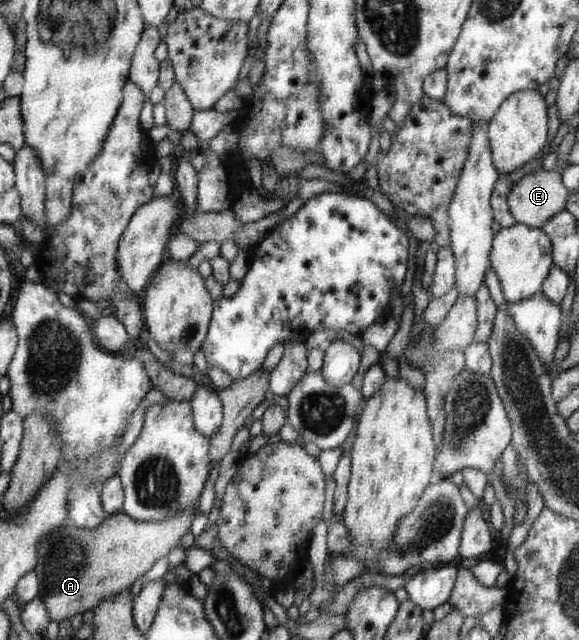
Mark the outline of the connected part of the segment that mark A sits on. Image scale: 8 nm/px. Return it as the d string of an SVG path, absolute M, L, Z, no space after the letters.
M196 503L196 508L192 506L188 508L187 511L184 512L176 512L174 516L167 517L164 520L158 521L140 521L136 520L133 517L130 517L128 514L122 511L121 513L114 514L108 516L104 519L103 523L100 524L96 529L82 529L80 526L75 526L70 522L65 522L60 529L56 529L56 533L52 533L50 537L46 537L43 543L39 545L38 553L37 553L37 564L34 567L34 571L37 573L37 578L39 579L40 591L37 595L40 598L46 609L48 610L48 615L51 621L61 622L64 619L71 619L76 615L76 613L83 614L88 610L95 609L95 607L104 599L118 595L122 593L122 591L128 589L138 577L142 578L142 575L145 575L146 571L156 563L156 561L160 561L164 555L168 555L174 547L178 547L180 545L180 541L182 541L182 537L190 531L190 523L192 523L192 519L198 511L198 503Z

